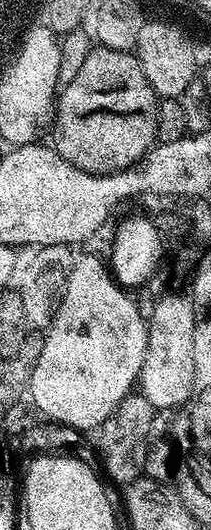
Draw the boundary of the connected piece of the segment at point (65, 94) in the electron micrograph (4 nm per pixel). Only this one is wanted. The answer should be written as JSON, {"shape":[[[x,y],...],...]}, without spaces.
{"shape":[[[78,71],[75,74],[75,79],[71,79],[71,83],[64,86],[56,98],[55,129],[57,125],[57,142],[55,142],[55,148],[57,154],[63,159],[67,159],[67,163],[71,163],[88,173],[98,173],[99,175],[118,173],[120,169],[138,164],[157,141],[157,125],[151,125],[151,119],[149,119],[147,129],[131,129],[131,125],[123,125],[123,119],[119,119],[119,115],[113,115],[113,113],[99,113],[99,117],[97,117],[93,111],[87,117],[87,83],[89,83],[89,79],[83,79],[83,71]]]}

